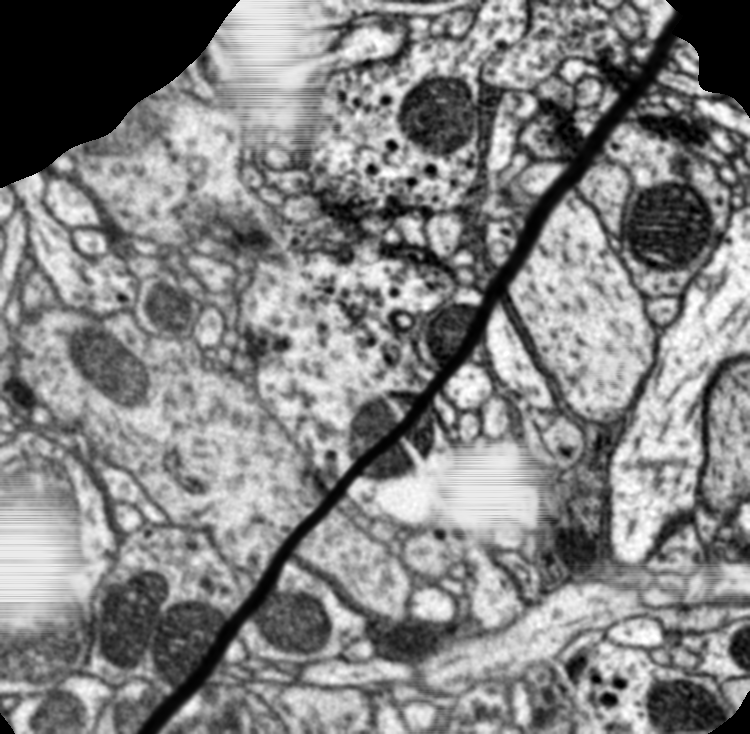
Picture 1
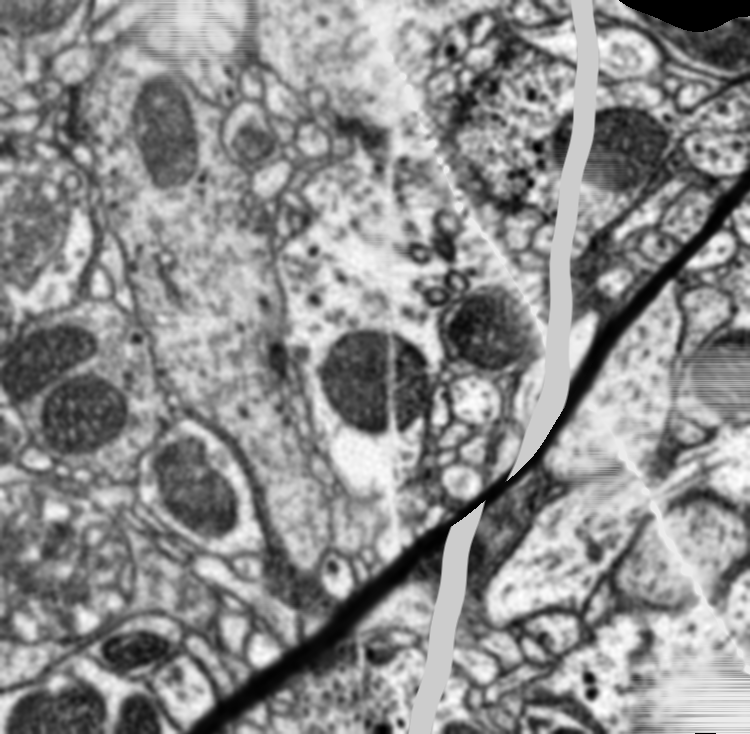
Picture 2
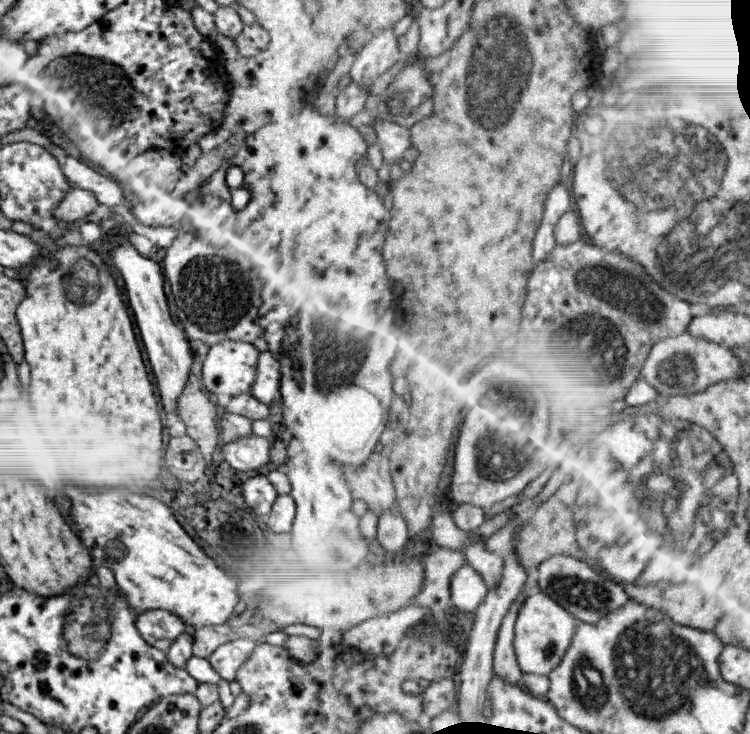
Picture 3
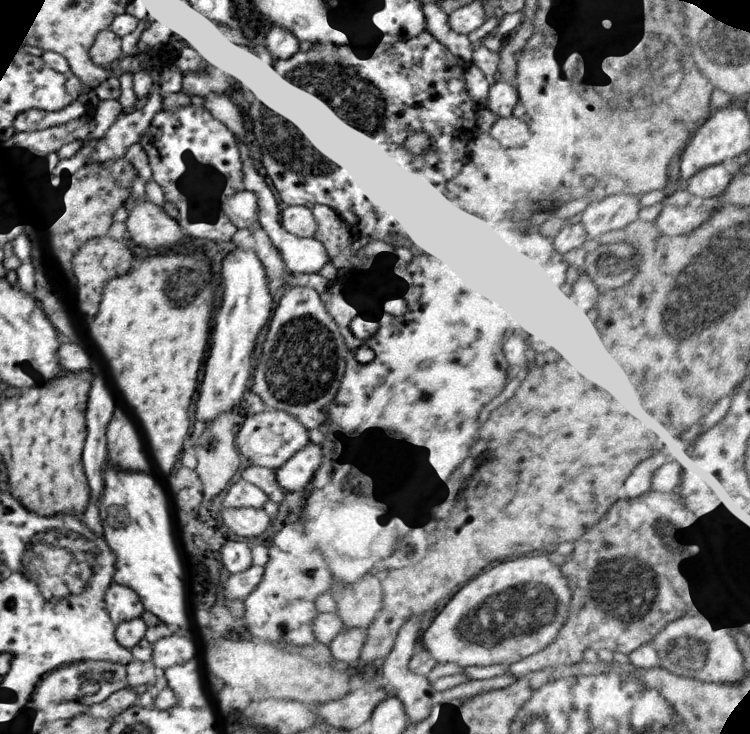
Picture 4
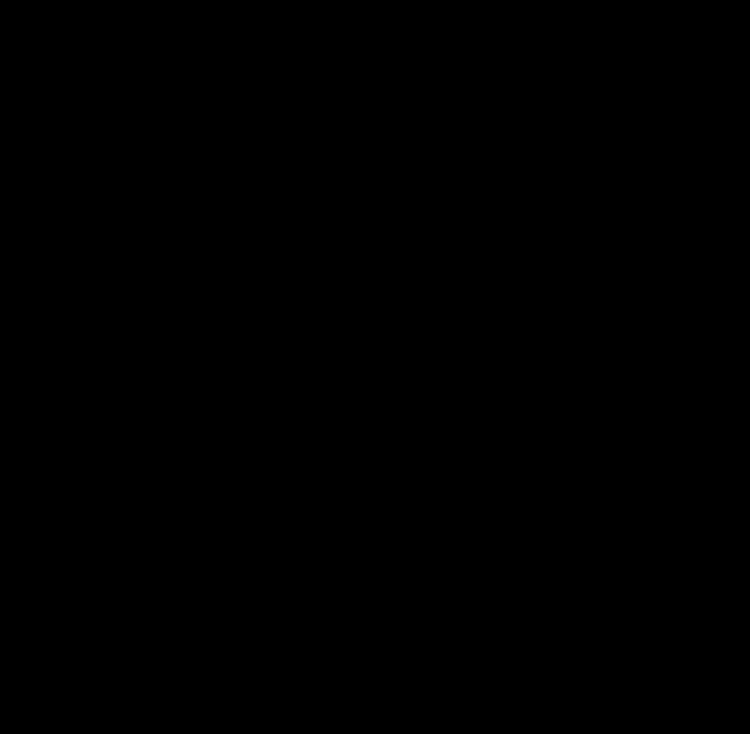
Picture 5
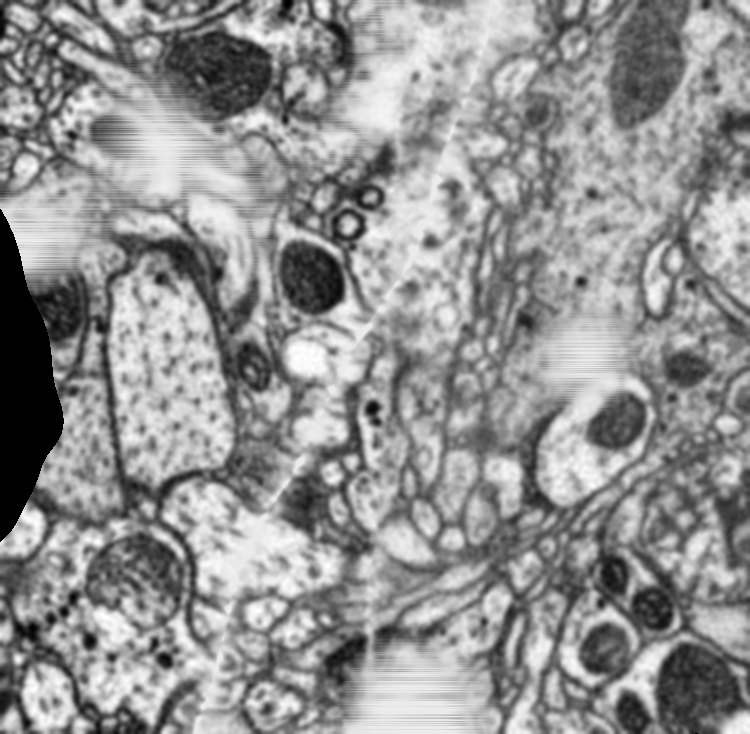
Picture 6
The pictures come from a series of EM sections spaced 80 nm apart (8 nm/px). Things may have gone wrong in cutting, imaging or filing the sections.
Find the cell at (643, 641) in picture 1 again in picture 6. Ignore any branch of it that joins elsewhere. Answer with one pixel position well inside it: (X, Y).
(259, 614)

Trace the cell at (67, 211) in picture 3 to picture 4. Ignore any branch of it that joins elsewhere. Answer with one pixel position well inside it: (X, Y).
(240, 208)

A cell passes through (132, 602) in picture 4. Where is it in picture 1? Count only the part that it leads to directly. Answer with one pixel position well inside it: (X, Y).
(681, 551)

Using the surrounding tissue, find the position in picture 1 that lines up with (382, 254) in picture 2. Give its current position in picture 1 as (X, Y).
(331, 334)

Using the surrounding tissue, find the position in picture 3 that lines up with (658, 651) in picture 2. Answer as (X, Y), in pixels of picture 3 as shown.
(66, 643)

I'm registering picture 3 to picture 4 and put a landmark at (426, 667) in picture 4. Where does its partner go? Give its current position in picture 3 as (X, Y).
(474, 519)

